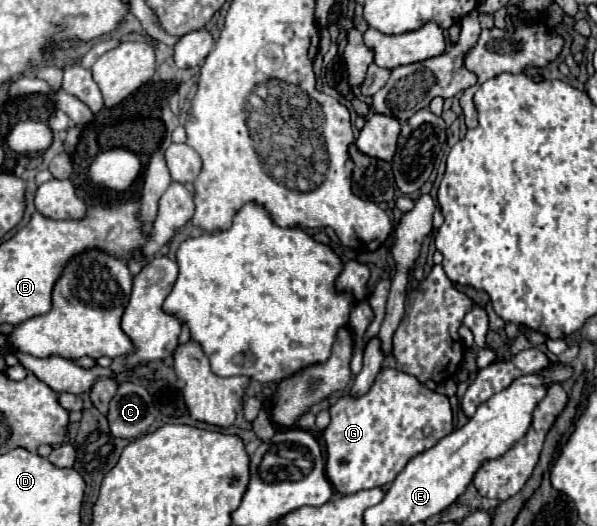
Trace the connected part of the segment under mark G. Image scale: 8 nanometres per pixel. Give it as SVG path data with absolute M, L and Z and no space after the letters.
M384 367L378 373L374 385L366 395L340 397L338 403L330 407L330 415L332 415L332 421L324 431L326 455L328 455L326 475L334 485L334 489L342 495L392 483L412 457L432 449L442 437L446 437L452 431L452 409L450 409L448 397L436 391L430 391L416 377L410 377L408 373L402 373L390 367Z

